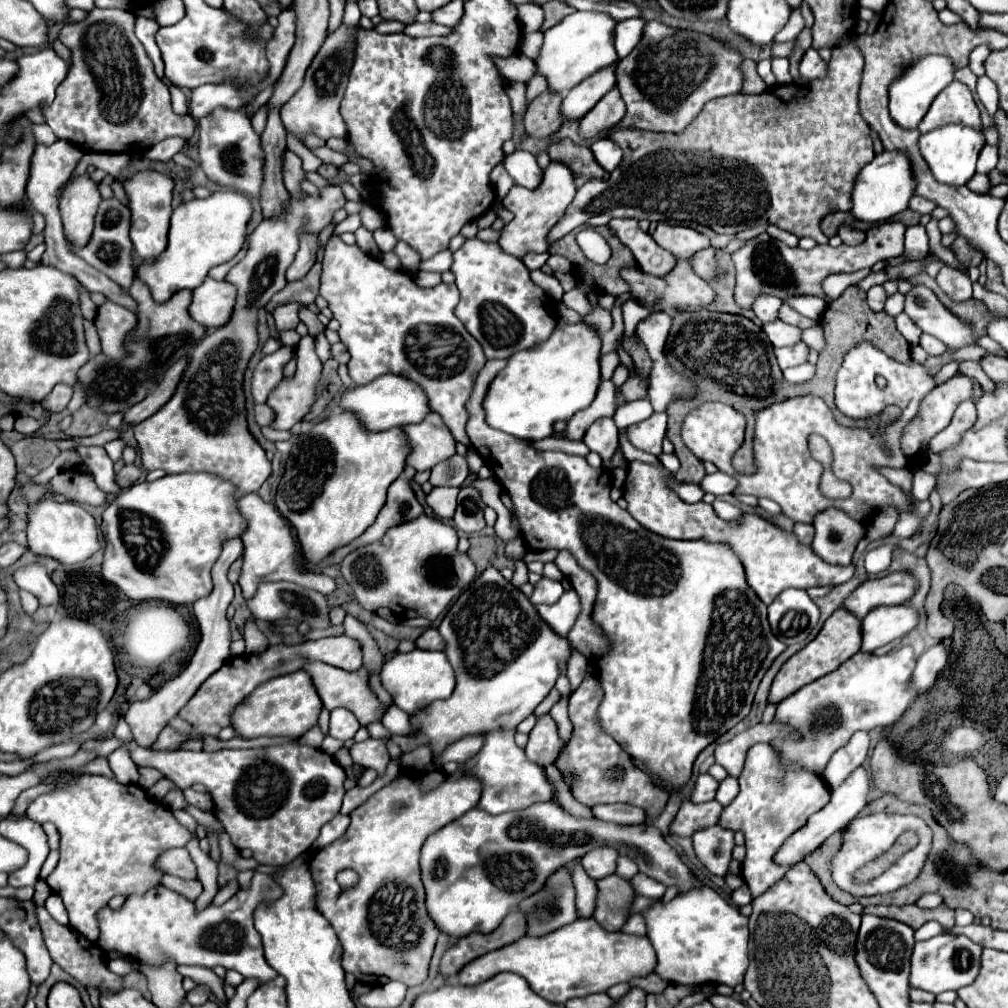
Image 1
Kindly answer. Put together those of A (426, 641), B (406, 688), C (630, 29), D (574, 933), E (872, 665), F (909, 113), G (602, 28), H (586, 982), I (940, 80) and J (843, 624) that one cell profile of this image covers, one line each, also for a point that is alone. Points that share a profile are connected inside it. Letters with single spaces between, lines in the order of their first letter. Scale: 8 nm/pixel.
A
B
C
D H
E
F I
G
J

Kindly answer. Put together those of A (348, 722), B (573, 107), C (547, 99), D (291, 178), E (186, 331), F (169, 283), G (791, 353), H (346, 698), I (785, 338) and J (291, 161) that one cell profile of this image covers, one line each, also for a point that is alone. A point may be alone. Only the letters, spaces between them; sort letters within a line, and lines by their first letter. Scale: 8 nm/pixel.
A
B
C
D J
E
F
G
H
I

